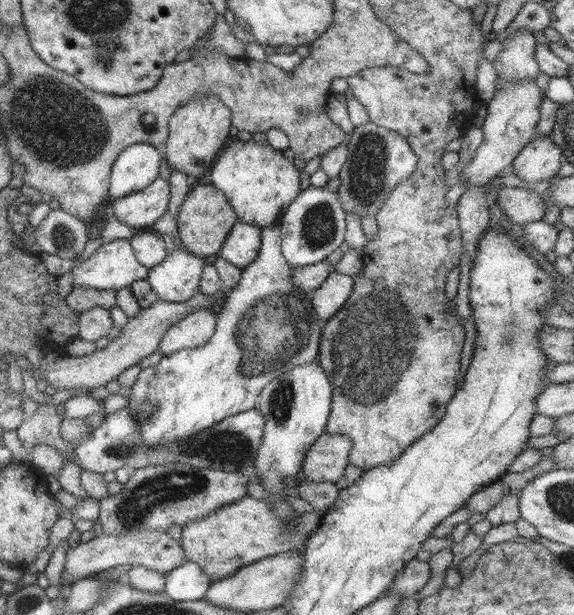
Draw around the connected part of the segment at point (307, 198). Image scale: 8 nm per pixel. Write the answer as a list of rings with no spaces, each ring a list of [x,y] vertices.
[[[314,187],[301,189],[295,201],[289,204],[282,215],[279,227],[281,230],[281,251],[284,258],[293,268],[318,264],[329,254],[339,248],[345,241],[346,212],[338,198],[337,192],[328,187]]]

